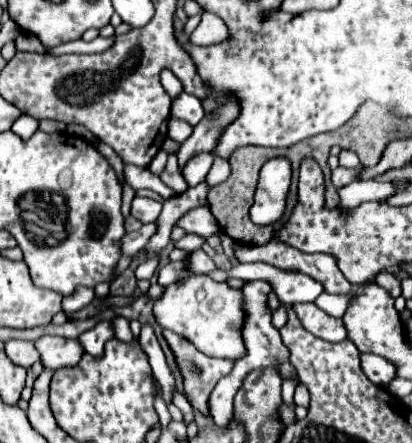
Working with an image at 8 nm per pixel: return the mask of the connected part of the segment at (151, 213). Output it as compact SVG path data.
M134 197L132 199L132 207L130 207L130 215L136 217L140 223L154 223L156 217L160 215L162 211L162 205L152 201L152 199L146 199L146 197Z

